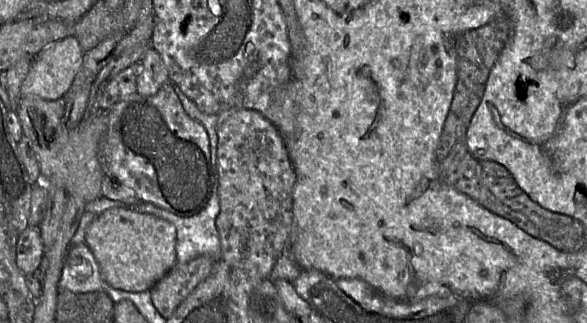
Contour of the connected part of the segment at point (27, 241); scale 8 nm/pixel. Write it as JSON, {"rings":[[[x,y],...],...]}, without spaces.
{"rings":[[[27,226],[19,234],[16,246],[16,265],[25,274],[34,274],[42,261],[44,244],[39,227]]]}

